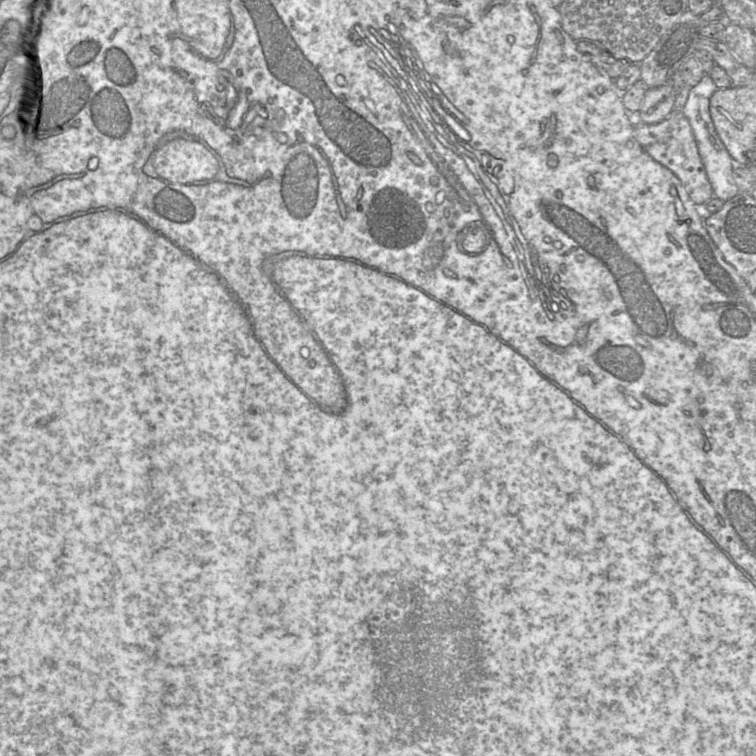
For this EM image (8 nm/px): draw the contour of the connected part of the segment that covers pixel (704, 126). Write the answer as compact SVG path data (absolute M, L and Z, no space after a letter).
M705 74L701 81L691 88L687 102L681 112L687 118L692 128L700 156L713 189L713 197L718 197L725 202L739 194L739 189L733 178L733 168L734 163L736 165L740 164L737 164L730 156L719 138L710 116L709 99L717 89L718 87L710 76Z

